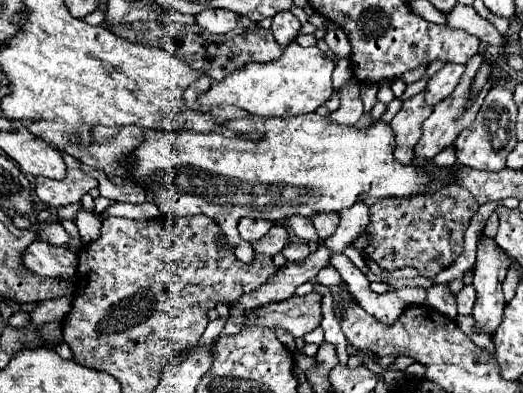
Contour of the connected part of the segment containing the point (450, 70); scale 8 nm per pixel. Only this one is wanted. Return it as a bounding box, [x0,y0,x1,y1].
[425,63,465,105]

